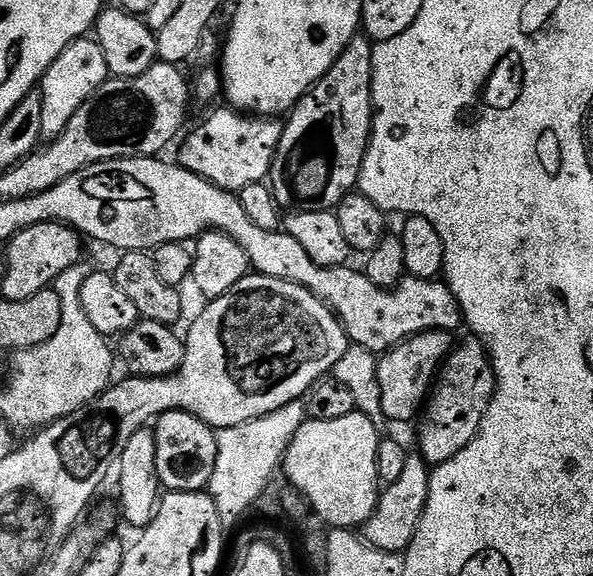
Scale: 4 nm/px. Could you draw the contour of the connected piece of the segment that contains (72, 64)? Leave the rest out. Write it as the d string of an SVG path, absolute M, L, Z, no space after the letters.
M83 37L72 41L68 49L64 49L64 53L52 61L40 84L44 105L43 140L53 141L60 133L64 133L68 121L76 117L76 109L80 109L80 105L84 105L84 101L88 101L88 97L92 97L92 93L96 93L96 89L100 89L100 85L104 85L109 78L108 61L104 61L104 49L97 38Z

